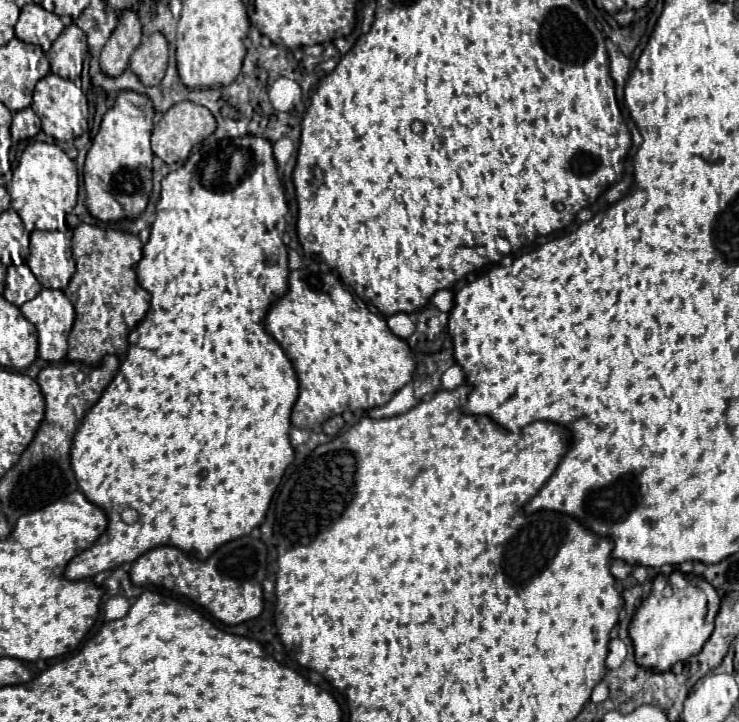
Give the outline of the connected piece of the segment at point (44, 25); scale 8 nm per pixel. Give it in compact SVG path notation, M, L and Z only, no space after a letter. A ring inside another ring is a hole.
M30 2L22 8L14 30L16 30L16 38L20 38L22 42L40 46L44 52L48 52L52 42L62 34L64 24L56 14Z

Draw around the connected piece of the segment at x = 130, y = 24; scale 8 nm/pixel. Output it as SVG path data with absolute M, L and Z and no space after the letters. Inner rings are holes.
M124 12L100 54L100 70L106 76L120 76L128 68L128 60L140 46L142 26L134 12Z

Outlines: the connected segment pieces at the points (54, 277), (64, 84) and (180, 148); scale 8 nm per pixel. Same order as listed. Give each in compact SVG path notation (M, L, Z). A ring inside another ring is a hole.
M34 230L30 234L28 266L44 288L66 290L76 272L68 238L62 232Z
M48 74L36 84L32 110L36 110L36 114L40 116L44 134L56 138L58 142L72 142L74 138L81 136L88 130L89 111L86 95L72 80L60 78L56 74Z
M190 100L178 102L174 104L158 122L158 126L152 132L152 152L164 160L166 164L176 164L176 162L184 162L192 150L194 144L202 142L204 138L208 138L212 132L216 130L216 120L212 116L212 112L200 104L194 104Z

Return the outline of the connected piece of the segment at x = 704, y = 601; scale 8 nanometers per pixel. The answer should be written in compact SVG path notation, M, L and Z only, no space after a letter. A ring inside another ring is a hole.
M674 570L670 576L660 576L652 584L650 596L636 610L630 624L636 662L652 670L670 670L676 662L684 662L698 654L714 630L714 618L720 608L720 596L712 584L696 574Z

